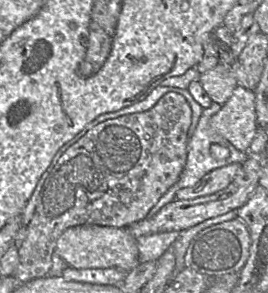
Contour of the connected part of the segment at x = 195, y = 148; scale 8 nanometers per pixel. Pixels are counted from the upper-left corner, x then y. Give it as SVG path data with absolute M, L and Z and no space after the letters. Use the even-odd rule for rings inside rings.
M212 103L212 105L203 110L198 124L193 132L193 134L189 137L188 145L187 145L187 159L184 169L180 175L178 181L168 189L168 191L159 199L157 204L150 210L147 217L152 217L157 214L160 209L165 206L166 204L175 200L175 194L178 190L192 187L197 184L207 173L228 166L233 163L242 164L245 162L249 157L248 152L241 152L234 148L232 144L226 140L225 138L217 135L209 128L209 120L210 118L216 114L221 108L221 105L218 103ZM212 145L219 145L221 147L226 147L229 149L228 158L226 159L216 159L210 152L210 148Z

